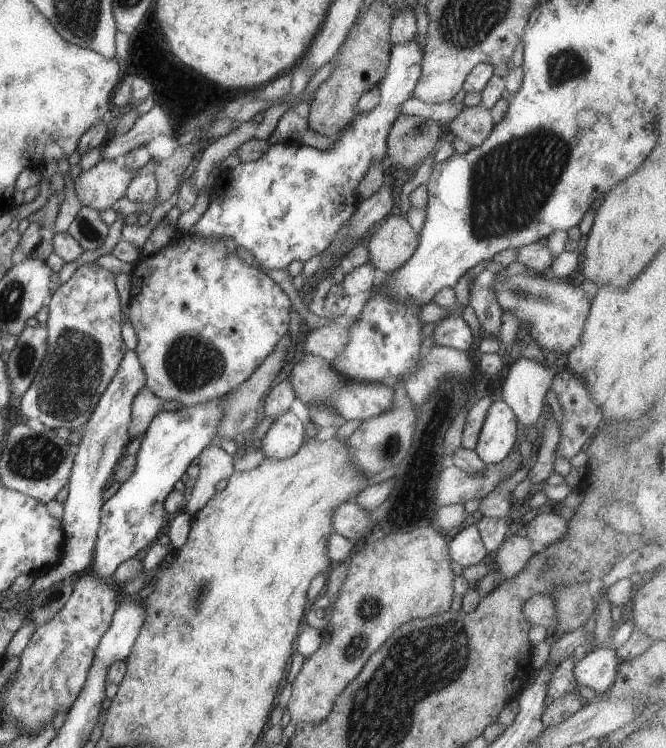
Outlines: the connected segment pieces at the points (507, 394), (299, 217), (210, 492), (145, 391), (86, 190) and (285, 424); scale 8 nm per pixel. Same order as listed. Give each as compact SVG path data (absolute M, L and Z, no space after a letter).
M520 356L512 366L509 366L510 370L508 370L504 386L502 386L502 398L503 402L506 402L512 408L514 416L516 416L516 424L520 427L521 433L527 432L530 426L536 426L538 423L543 411L544 398L552 387L553 379L558 375L555 367L551 364L550 356L548 363L551 367L544 366L534 358Z
M417 38L406 44L394 45L386 74L377 85L380 90L380 102L366 114L356 112L352 124L345 128L345 133L334 141L330 150L317 150L302 144L271 145L258 160L240 162L236 168L216 175L209 194L208 209L188 228L188 234L200 240L216 240L216 244L224 244L224 240L232 238L236 246L243 247L253 254L258 268L265 273L268 270L286 269L292 261L304 264L328 249L334 236L354 215L361 202L358 191L360 182L364 180L370 166L374 162L382 162L387 154L388 134L401 114L402 104L413 97L414 88L422 75L420 62L423 57L424 48Z
M220 444L209 445L197 458L200 474L185 504L186 513L191 518L216 494L216 485L223 479L228 480L235 472L233 456L227 454Z
M147 386L140 390L131 406L131 422L128 426L128 434L131 439L137 439L138 436L146 433L150 422L160 412L162 402L162 398L158 398Z
M152 157L145 170L130 172L121 160L100 160L96 165L87 167L88 172L82 172L78 178L69 178L67 189L71 187L86 207L98 211L114 209L116 202L125 196L129 182L141 172L154 170L153 164L156 164L156 158Z
M288 411L272 422L259 450L266 457L284 460L292 458L307 439L304 424L295 414Z

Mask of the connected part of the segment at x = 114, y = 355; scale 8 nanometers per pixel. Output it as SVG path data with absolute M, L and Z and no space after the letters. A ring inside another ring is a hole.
M87 263L76 269L72 278L52 294L47 306L50 310L46 330L48 332L46 355L32 385L20 400L20 412L26 418L37 419L45 429L78 428L90 420L104 390L118 372L118 366L128 348L121 338L121 304L115 282L116 276L100 266Z

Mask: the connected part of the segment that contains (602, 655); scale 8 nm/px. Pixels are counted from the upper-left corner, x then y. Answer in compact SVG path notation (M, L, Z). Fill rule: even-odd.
M592 647L573 669L578 687L589 687L602 694L612 688L618 671L618 657L613 649Z

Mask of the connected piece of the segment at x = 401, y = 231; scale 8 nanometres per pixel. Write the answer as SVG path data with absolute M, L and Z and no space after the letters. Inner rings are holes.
M389 215L388 220L365 237L368 262L376 268L380 280L392 276L418 248L419 233L408 224L404 215Z

